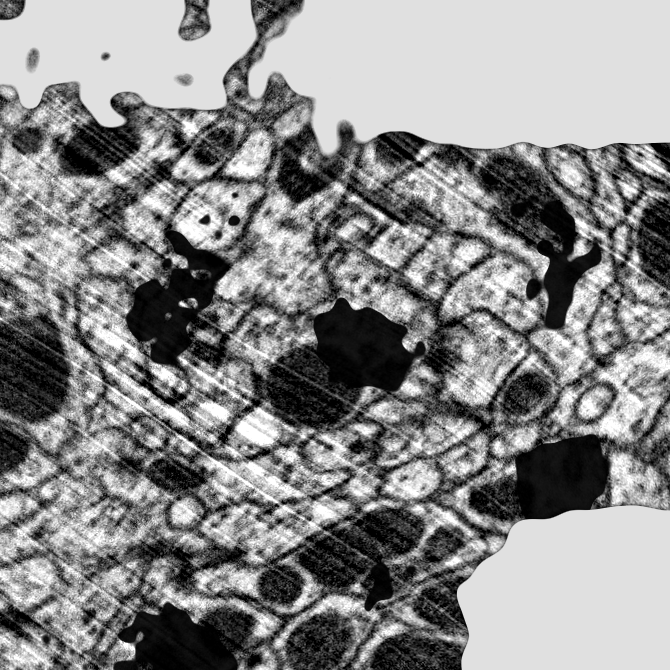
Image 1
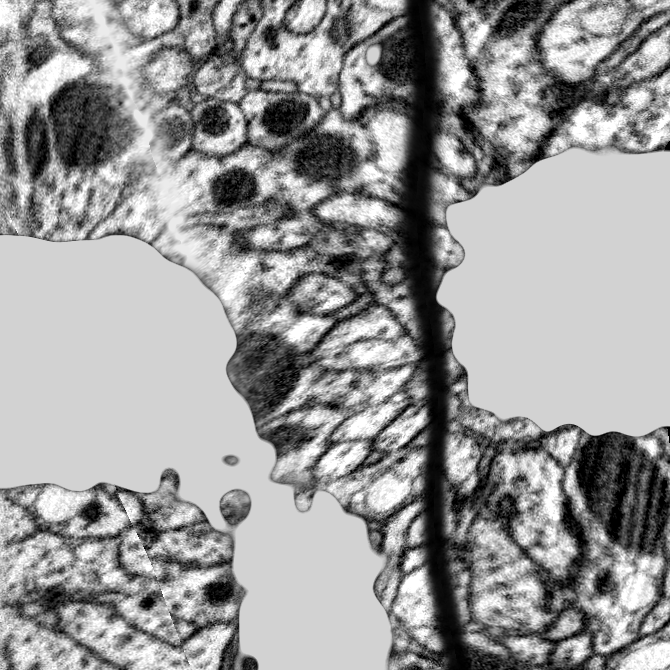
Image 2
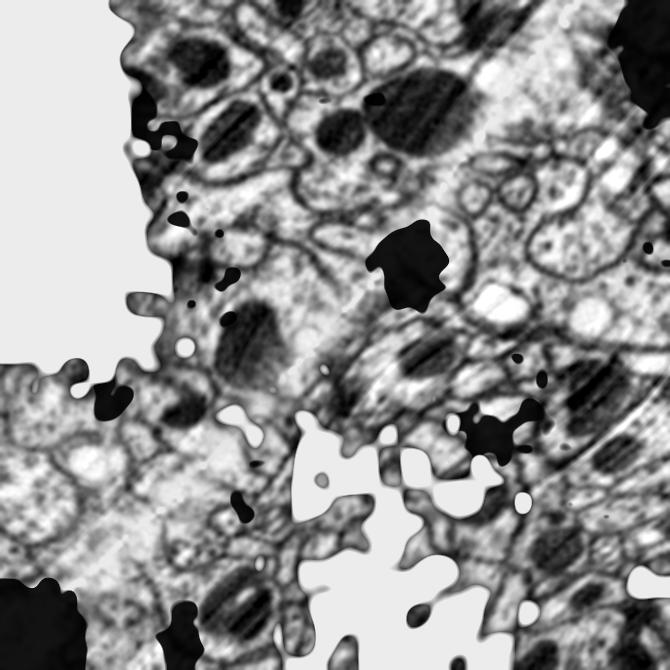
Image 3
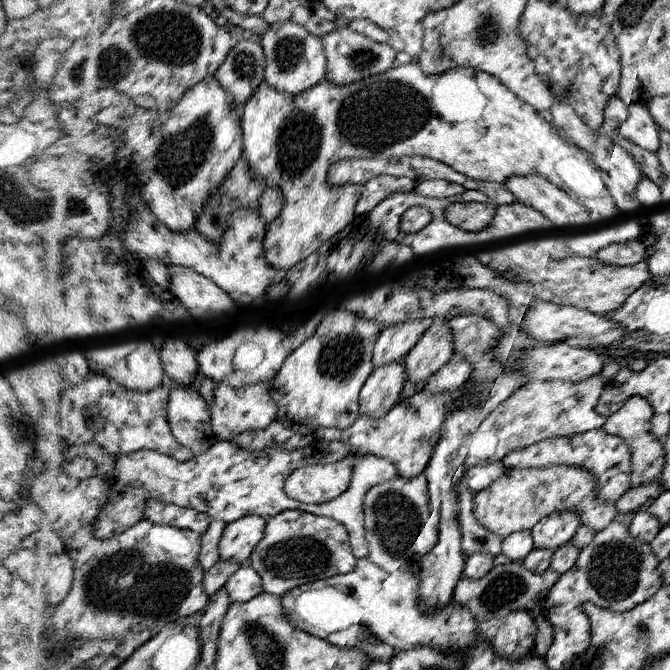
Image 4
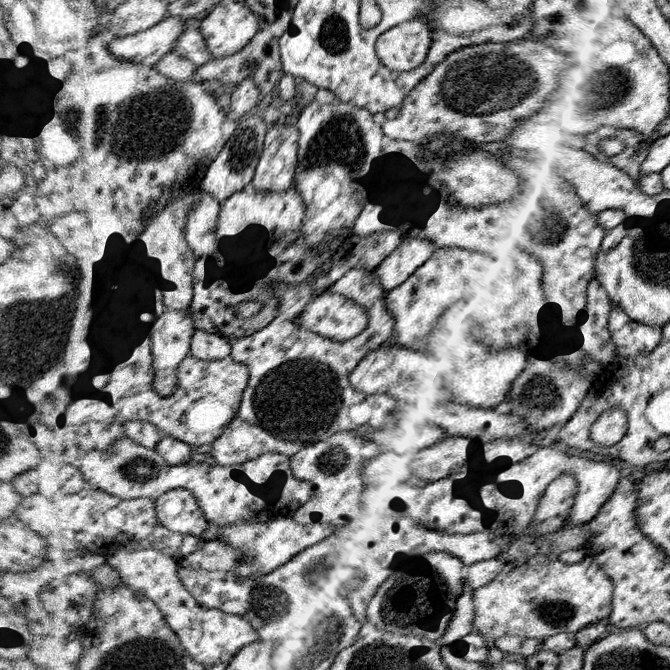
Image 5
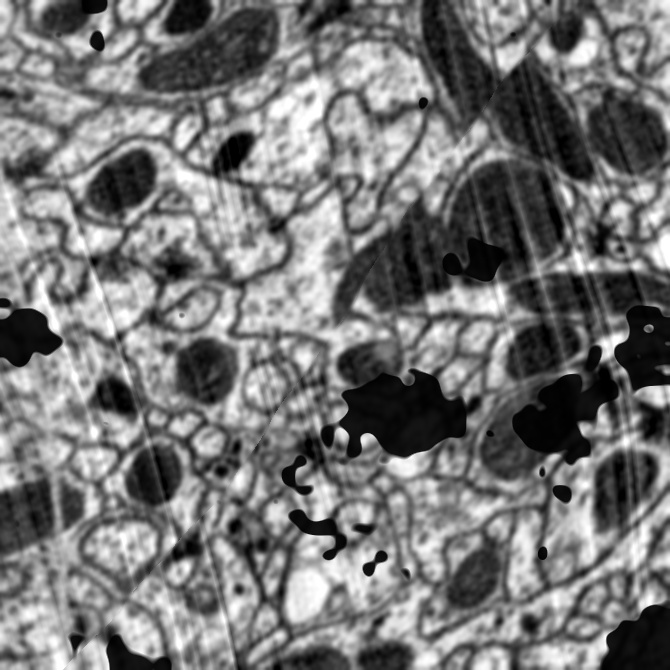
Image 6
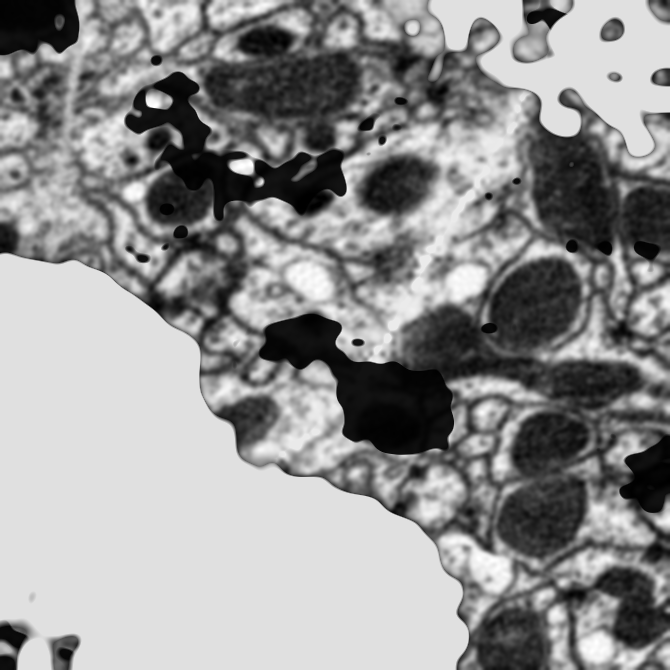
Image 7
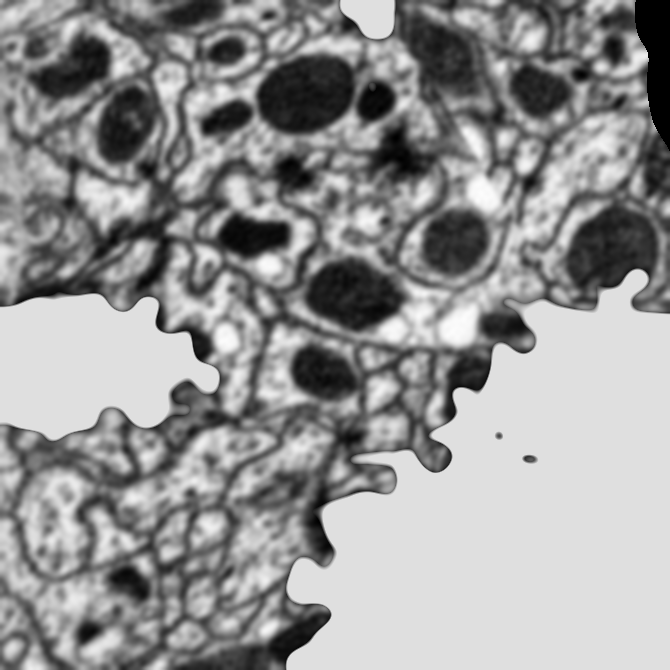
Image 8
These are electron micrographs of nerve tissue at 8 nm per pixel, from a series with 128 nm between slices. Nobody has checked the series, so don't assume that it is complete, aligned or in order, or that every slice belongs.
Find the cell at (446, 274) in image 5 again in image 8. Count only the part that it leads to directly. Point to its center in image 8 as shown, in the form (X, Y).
(361, 293)

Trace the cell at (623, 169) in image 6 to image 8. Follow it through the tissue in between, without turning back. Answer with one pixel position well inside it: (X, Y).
(547, 96)

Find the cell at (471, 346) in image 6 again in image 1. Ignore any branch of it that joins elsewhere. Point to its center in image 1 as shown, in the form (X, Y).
(460, 464)

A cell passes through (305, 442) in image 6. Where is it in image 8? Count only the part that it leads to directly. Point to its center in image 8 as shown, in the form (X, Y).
(277, 425)

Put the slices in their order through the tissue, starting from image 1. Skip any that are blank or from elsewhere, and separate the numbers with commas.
1, 5, 2, 4, 3, 8, 7, 6

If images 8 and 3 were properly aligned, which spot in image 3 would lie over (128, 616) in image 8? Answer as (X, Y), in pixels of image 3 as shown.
(256, 609)

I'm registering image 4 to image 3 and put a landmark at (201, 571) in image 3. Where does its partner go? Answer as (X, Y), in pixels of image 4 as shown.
(128, 543)

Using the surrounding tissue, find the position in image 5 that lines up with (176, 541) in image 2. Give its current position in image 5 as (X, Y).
(235, 538)

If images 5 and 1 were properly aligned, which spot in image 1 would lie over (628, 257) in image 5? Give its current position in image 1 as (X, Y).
(645, 255)

